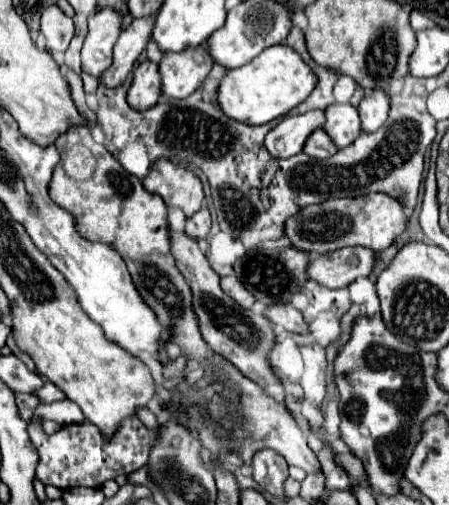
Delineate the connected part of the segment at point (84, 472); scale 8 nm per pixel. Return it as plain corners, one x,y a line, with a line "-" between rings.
134,415
120,421
116,433
112,433
110,439
106,439
100,433
100,429
96,429
96,425
92,425
90,421
62,425
60,431
52,435
48,435
38,421
30,421
28,435
40,457
36,477
42,483
50,483
58,489
102,487
106,479
114,479
118,475
130,475
132,471
148,463
148,449
152,443
150,429

